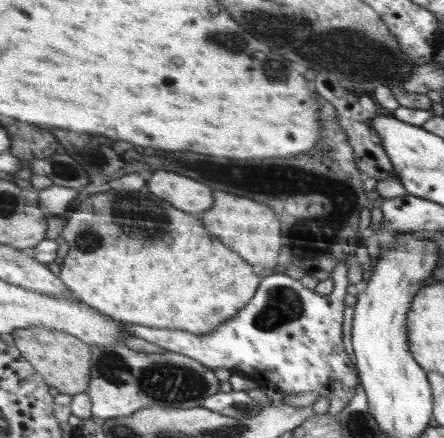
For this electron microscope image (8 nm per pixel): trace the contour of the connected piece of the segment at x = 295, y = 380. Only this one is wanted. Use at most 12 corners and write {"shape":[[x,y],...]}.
{"shape":[[347,262],[322,296],[270,274],[210,335],[128,323],[218,368],[318,392],[359,383],[343,346]]}

